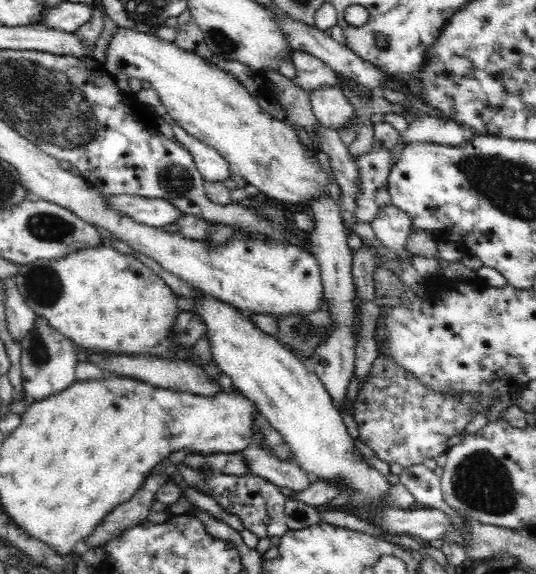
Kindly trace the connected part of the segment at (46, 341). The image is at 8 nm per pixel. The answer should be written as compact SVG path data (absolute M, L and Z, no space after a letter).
M37 316L32 329L21 341L23 391L34 401L65 390L76 382L75 369L80 362L78 347L73 341L54 329L46 319Z

